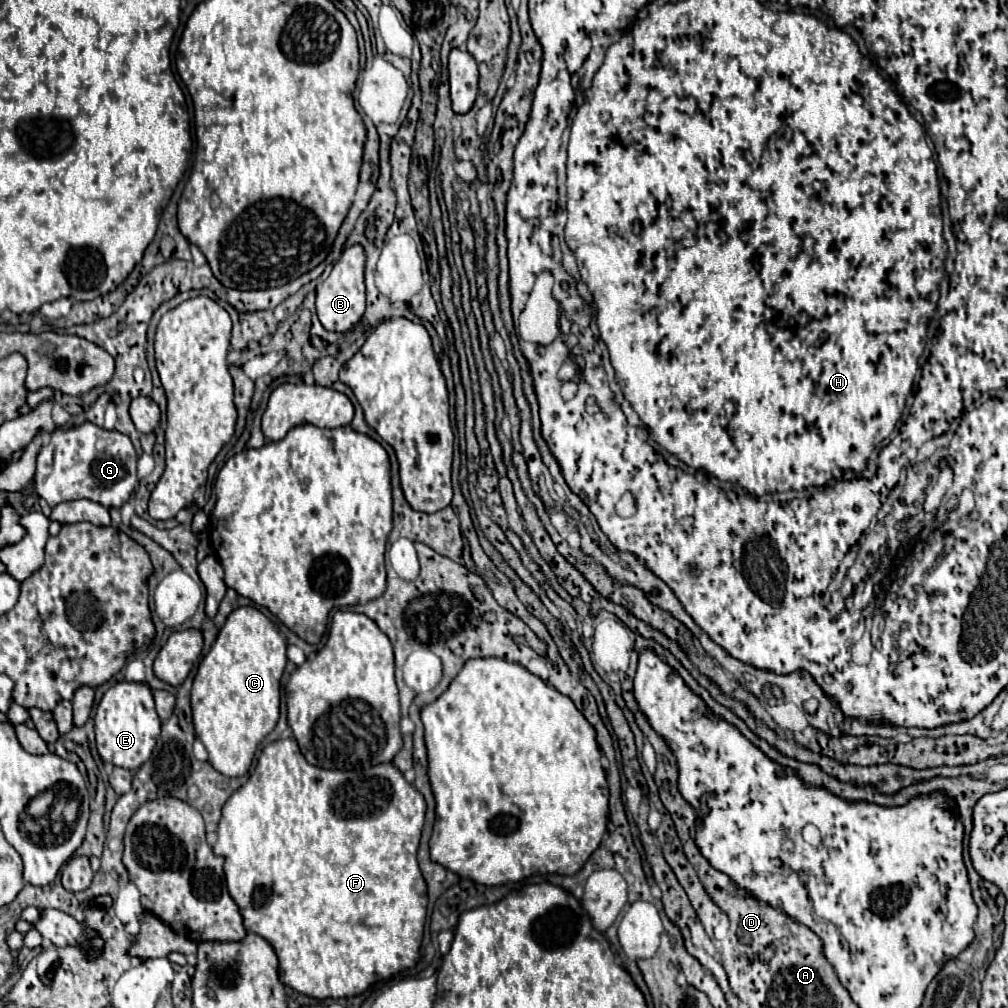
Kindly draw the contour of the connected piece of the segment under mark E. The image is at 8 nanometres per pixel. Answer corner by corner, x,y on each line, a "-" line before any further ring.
117,682
103,694
95,712
97,750
103,762
111,762
127,770
137,770
149,760
159,734
161,720
155,712
151,688
145,682

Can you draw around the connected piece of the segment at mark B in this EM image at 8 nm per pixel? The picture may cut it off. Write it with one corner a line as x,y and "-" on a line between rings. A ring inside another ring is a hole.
353,244
343,250
341,258
333,266
329,278
317,286
317,316
321,324
331,332
347,332
351,330
365,312
365,250
359,244

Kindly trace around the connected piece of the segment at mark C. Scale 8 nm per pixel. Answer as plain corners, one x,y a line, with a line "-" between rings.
243,606
227,616
215,644
199,664
191,688
195,734
205,744
211,766
225,776
247,774
257,746
279,720
285,648
271,620
257,608

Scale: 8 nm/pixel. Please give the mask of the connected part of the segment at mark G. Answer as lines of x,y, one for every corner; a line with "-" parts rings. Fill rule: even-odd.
83,422
77,428
57,428
37,456
35,490
53,508
59,502
89,498
107,508
123,506
137,484
137,454
131,440
97,424

